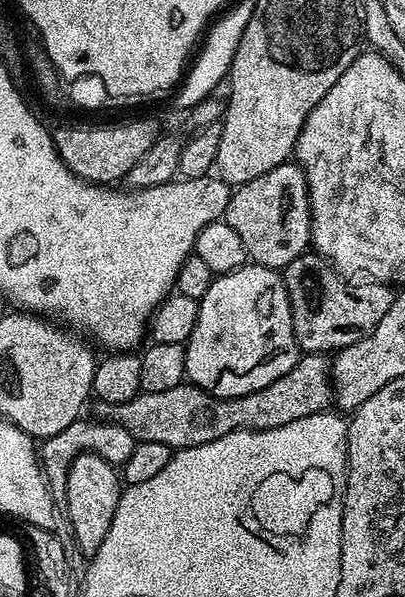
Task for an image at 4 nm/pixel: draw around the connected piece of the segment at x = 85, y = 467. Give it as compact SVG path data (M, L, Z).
M98 454L76 456L72 465L66 469L64 503L66 514L70 517L70 530L74 533L74 542L80 553L92 556L100 544L104 544L104 536L108 536L108 528L112 524L112 516L116 516L116 504L123 489L119 471Z

